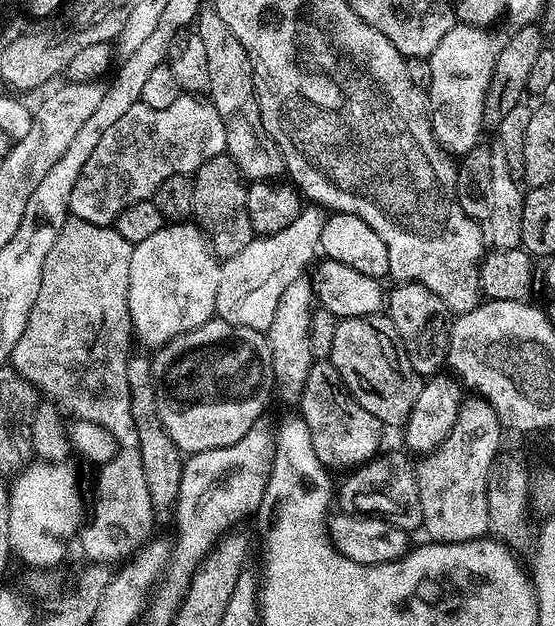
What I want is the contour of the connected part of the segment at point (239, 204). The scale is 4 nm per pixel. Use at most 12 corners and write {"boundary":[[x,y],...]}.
{"boundary":[[224,152],[193,173],[193,221],[216,259],[249,244],[247,186]]}

